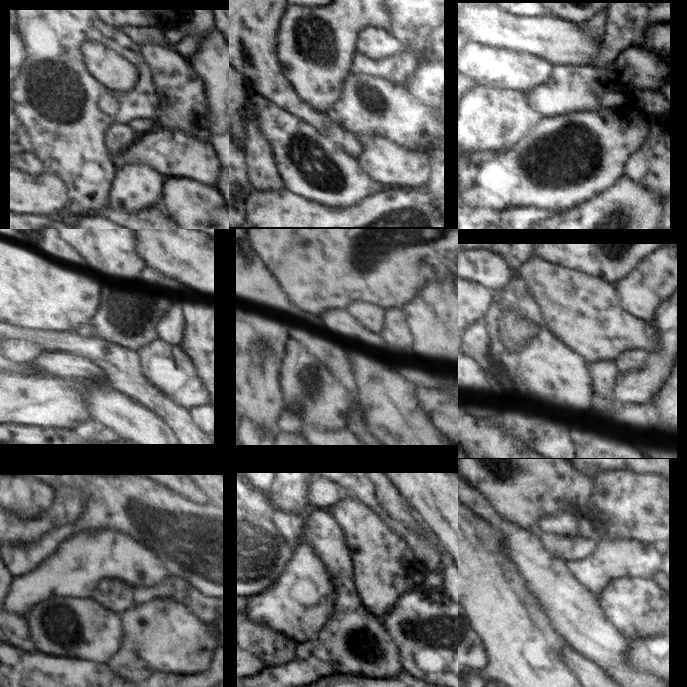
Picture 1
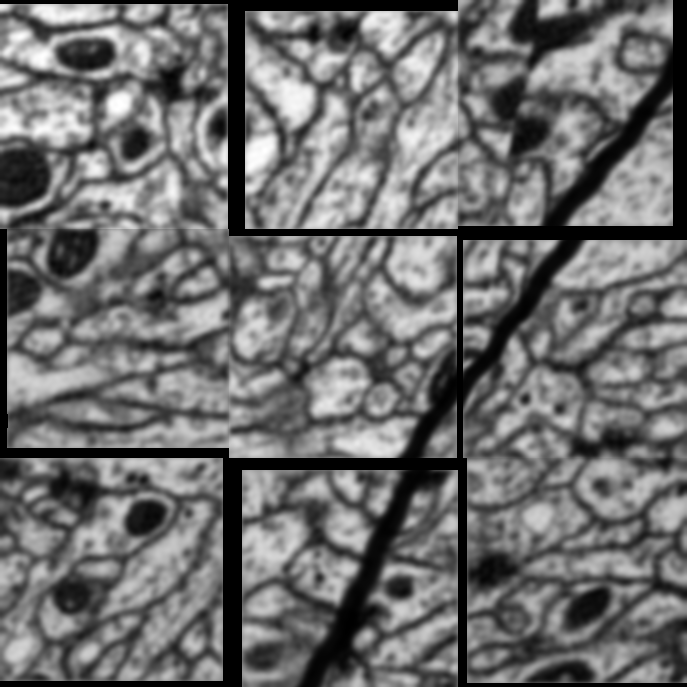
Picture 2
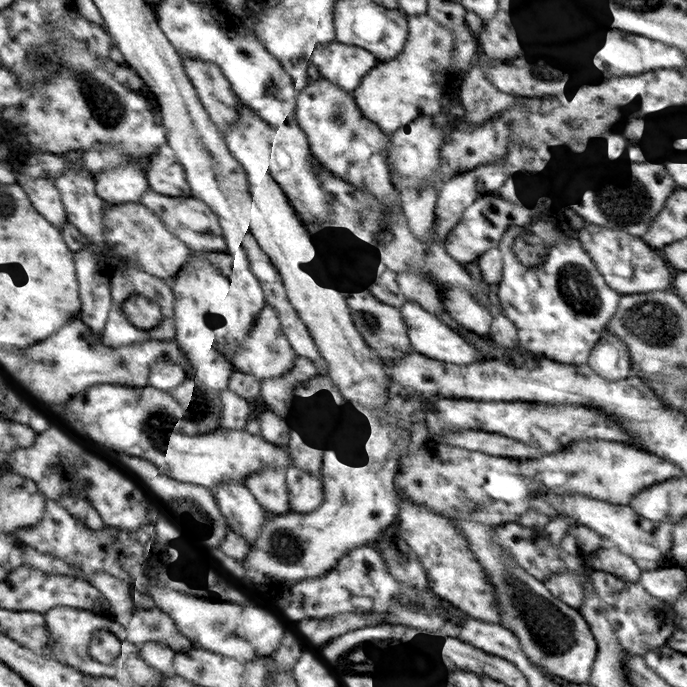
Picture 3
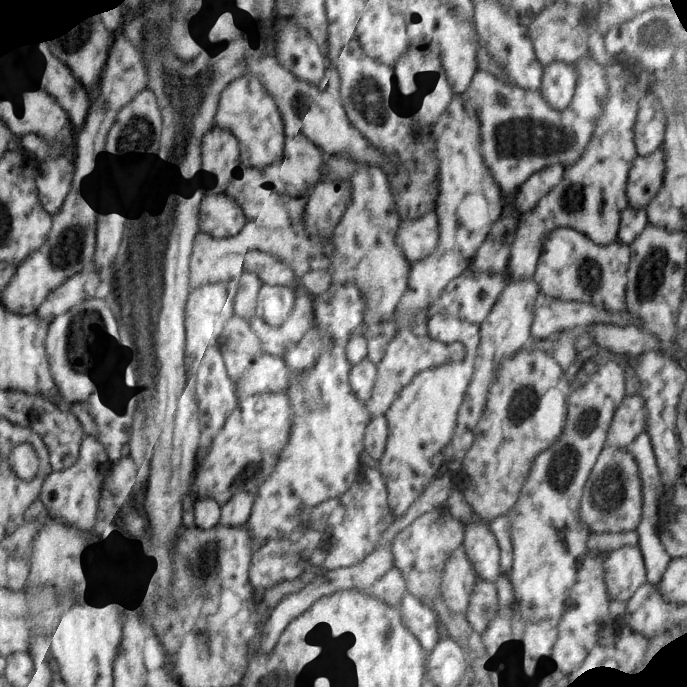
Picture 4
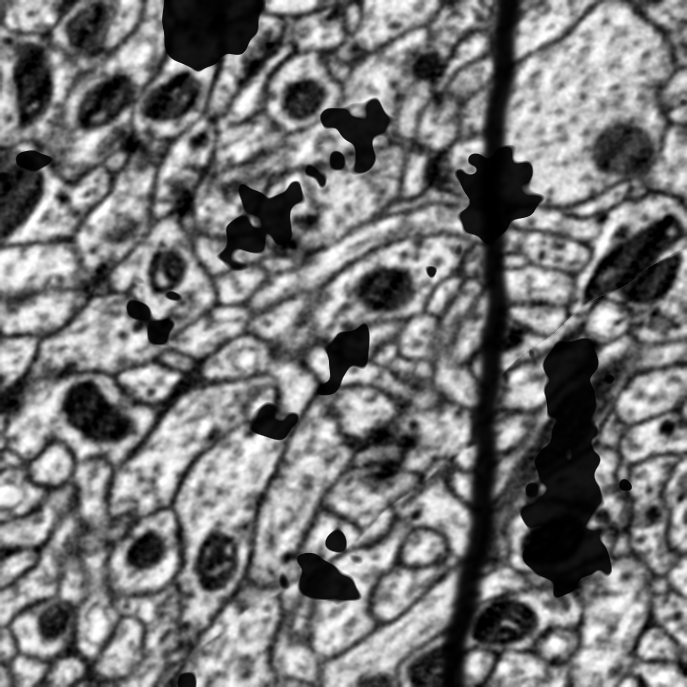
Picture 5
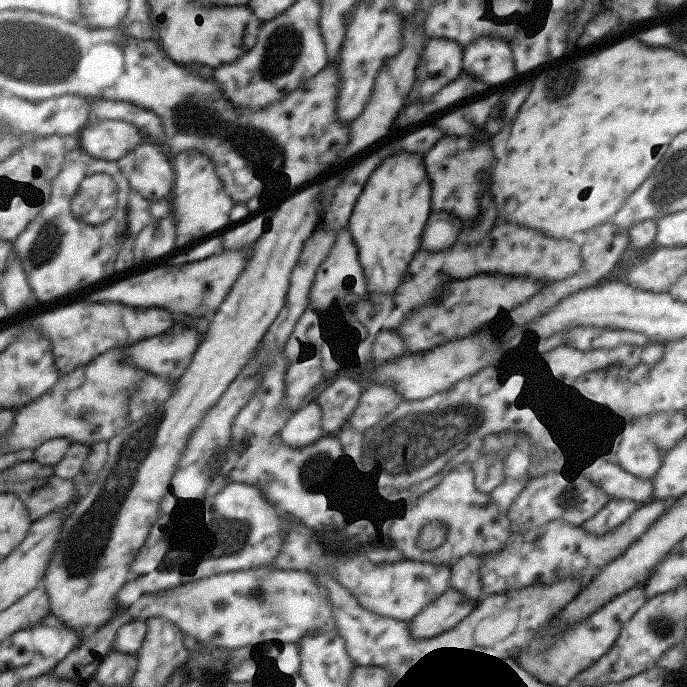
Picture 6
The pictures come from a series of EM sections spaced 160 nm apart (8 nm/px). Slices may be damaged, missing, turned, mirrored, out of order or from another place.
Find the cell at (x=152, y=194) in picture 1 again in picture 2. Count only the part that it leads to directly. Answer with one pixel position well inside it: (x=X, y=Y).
(x=502, y=143)

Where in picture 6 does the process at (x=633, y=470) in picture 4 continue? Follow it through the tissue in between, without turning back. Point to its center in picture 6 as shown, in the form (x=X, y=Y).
(x=670, y=385)

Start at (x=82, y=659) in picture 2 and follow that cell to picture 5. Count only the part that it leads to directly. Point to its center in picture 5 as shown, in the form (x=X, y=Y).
(x=9, y=567)

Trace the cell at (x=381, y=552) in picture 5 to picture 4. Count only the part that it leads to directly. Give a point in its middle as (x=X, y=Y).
(x=246, y=108)

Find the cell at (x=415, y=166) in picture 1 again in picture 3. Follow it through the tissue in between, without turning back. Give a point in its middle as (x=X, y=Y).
(x=422, y=81)

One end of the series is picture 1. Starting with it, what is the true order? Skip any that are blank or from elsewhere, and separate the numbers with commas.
1, 6, 3, 2, 5, 4

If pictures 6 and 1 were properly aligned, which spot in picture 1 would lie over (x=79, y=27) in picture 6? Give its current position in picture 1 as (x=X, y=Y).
(x=512, y=139)

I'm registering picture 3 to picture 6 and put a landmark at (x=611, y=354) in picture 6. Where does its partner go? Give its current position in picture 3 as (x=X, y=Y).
(x=2, y=446)

